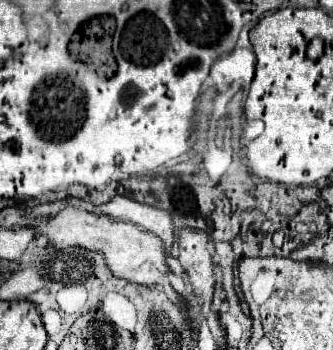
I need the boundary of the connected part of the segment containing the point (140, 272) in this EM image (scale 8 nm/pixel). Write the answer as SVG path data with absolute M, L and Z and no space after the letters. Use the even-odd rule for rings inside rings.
M68 207L64 211L60 211L54 219L38 223L38 233L46 235L50 245L54 245L56 249L78 245L78 247L84 247L90 251L102 251L108 261L108 267L112 269L112 273L116 277L122 277L126 281L132 281L132 283L138 283L144 287L162 289L168 295L168 299L172 303L180 305L184 311L182 297L170 285L170 267L166 263L168 253L166 253L164 243L156 235L142 231L134 223L122 223L122 221L114 221L108 215L96 215L96 213Z

